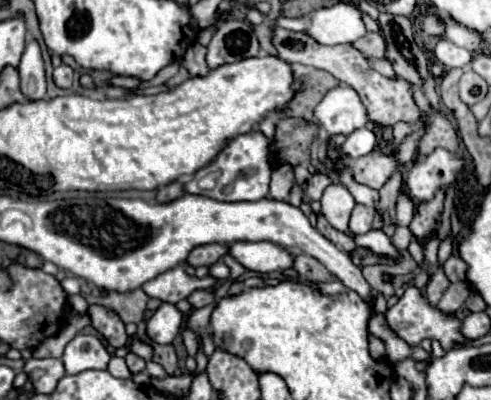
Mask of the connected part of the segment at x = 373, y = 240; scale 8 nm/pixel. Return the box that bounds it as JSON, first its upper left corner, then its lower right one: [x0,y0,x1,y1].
[354,229,398,259]

